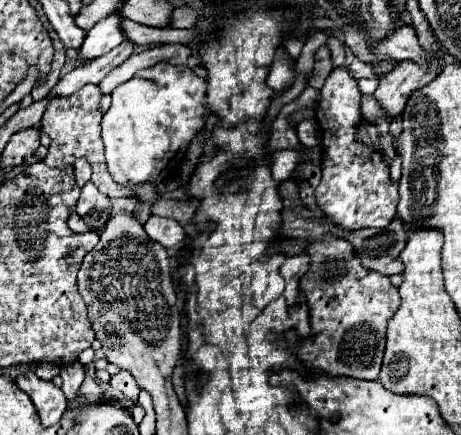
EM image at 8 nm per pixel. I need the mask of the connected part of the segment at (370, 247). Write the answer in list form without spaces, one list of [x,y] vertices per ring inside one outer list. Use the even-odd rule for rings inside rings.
[[[395,218],[387,228],[365,228],[347,236],[353,244],[357,256],[363,266],[385,276],[403,274],[403,262],[399,260],[399,252],[407,244],[407,232],[403,222]]]

